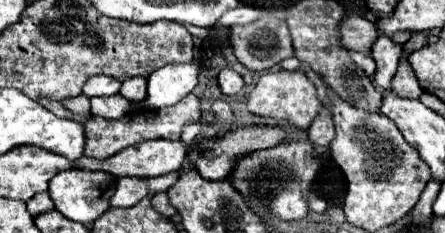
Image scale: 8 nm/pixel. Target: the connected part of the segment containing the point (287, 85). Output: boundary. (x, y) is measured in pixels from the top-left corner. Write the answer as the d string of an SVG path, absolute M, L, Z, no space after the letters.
M302 70L266 72L264 76L260 76L254 90L248 94L248 110L252 114L286 122L288 126L292 126L300 132L310 128L312 120L320 114L320 108L322 108L322 102L318 100L316 86L308 80L308 76Z

